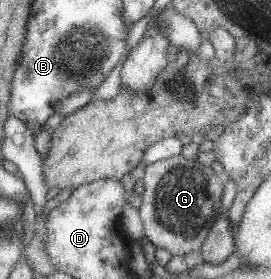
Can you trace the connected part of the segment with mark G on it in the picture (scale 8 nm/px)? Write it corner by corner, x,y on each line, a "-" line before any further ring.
179,153
147,164
142,181
143,191
137,208
144,237
155,248
166,249
171,255
200,249
208,227
222,210
223,176
215,174
210,167
202,166
197,159
186,160

